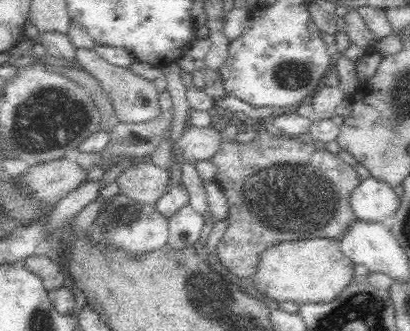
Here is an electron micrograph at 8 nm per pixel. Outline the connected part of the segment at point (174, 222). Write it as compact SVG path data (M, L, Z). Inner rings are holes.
M190 205L179 208L175 214L168 218L168 238L166 246L181 250L181 247L193 245L198 242L205 220L194 211Z

